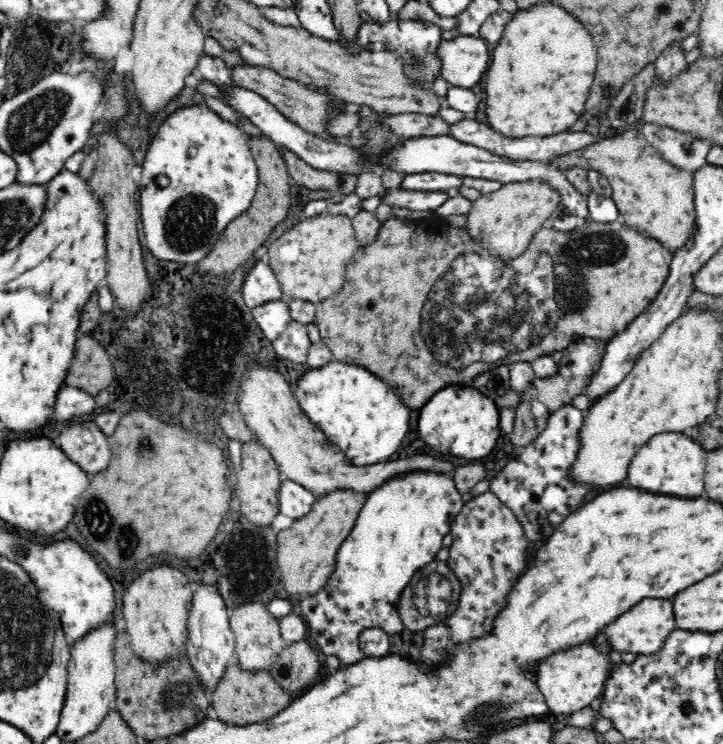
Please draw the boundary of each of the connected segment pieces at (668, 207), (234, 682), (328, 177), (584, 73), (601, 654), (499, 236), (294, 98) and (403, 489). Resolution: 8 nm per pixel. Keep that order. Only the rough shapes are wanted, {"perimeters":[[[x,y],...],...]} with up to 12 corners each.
{"perimeters":[[[636,129],[547,162],[595,170],[622,222],[672,254],[695,229],[693,171]],[[227,664],[212,693],[217,718],[258,724],[293,701],[270,671]],[[283,151],[292,182],[311,190],[354,194],[357,176],[317,169]],[[552,1],[490,51],[486,118],[510,137],[571,129],[597,48]],[[600,643],[551,652],[536,688],[552,719],[592,706],[611,660]],[[546,181],[480,195],[466,230],[506,262],[561,203]],[[230,67],[234,85],[259,94],[318,136],[350,136],[354,108],[327,114],[328,93],[266,67]],[[453,473],[368,494],[328,582],[297,611],[319,652],[365,658],[463,506]]]}

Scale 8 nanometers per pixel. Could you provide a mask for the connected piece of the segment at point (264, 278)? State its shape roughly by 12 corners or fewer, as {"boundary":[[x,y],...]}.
{"boundary":[[265,258],[244,274],[240,292],[251,309],[285,298]]}

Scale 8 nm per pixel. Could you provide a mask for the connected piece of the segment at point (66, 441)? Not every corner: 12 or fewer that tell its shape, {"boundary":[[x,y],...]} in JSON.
{"boundary":[[93,420],[60,425],[53,441],[88,474],[110,462]]}

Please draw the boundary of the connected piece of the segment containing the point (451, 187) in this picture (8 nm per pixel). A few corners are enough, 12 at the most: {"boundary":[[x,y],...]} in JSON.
{"boundary":[[434,171],[406,173],[396,189],[454,191],[461,177]]}

